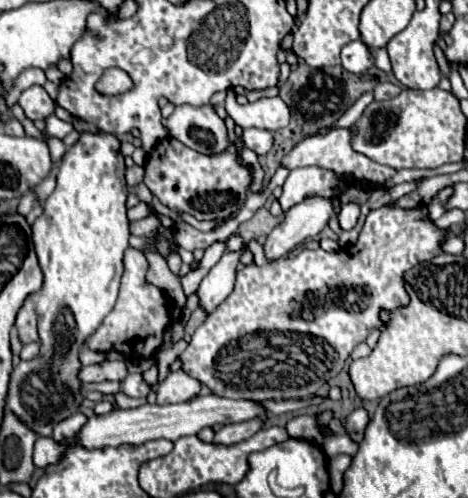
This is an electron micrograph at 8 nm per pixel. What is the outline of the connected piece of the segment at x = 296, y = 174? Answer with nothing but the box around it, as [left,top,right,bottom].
[279,166,347,210]

